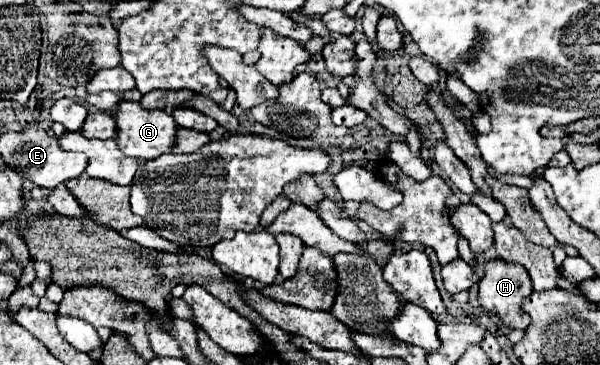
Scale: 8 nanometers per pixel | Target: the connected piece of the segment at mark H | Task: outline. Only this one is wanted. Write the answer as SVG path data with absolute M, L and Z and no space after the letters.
M500 258L490 260L486 264L486 274L480 280L480 292L478 292L478 302L484 310L498 314L498 318L510 326L510 328L520 328L526 330L530 324L530 316L522 310L522 302L526 300L526 296L532 294L532 284L530 284L530 276L526 274L526 270L518 264L508 264L502 262Z

